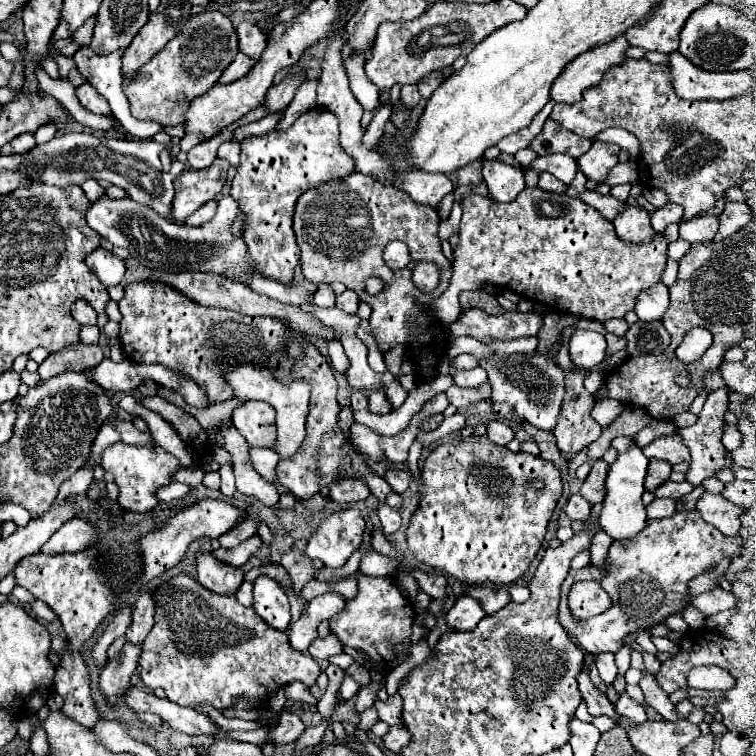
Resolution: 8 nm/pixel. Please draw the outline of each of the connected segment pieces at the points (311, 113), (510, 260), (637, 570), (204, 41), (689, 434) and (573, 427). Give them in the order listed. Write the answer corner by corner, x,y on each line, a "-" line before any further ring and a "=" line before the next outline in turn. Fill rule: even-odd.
320,106
304,112
286,130
270,130
264,136
248,136
242,140
240,168
232,180
230,196
238,204
238,216
244,216
242,238
260,276
294,286
294,268
300,250
292,232
292,214
298,196
320,182
352,172
352,158
338,144
338,120
=
524,188
524,192
520,192
520,196
516,196
514,202
508,202
508,204
500,204
500,202
494,202
492,198
488,196
480,196
480,194
470,194
468,198
464,198
462,202
462,210
464,210
464,216
462,216
462,222
460,222
460,246
454,250
454,272
452,272
452,278
450,278
450,286
446,288
446,292
442,296
438,296
436,300
432,300
432,312
436,316
438,322
442,322
444,326
452,324
458,316
460,316
460,304
458,304
458,294
462,290
478,290
480,284
494,284
498,288
506,288
506,290
512,290
516,294
520,294
522,298
526,300
532,300
532,302
542,302
544,306
552,308
552,310
560,310
560,312
566,312
566,314
572,314
576,318
592,318
592,320
598,320
598,322
604,322
608,318
624,318
624,314
628,310
634,308
634,302
636,302
636,294
652,284
656,284
660,280
660,274
664,270
664,264
666,264
666,240
662,238
662,234
656,234
654,240
650,244
640,244
640,246
630,246
630,244
624,244
616,232
614,232
614,226
612,222
604,220
596,210
592,210
588,204
584,204
582,200
578,198
570,198
568,194
552,194
552,192
544,192
540,188
=
676,512
670,518
648,520
644,532
634,540
614,542
608,552
608,576
602,576
596,568
584,566
580,570
570,570
562,582
558,620
570,636
590,654
600,652
618,652
622,640
636,630
650,628
656,622
662,622
666,616
684,610
688,598
688,582
698,574
706,572
712,566
718,566
722,560
732,560
740,554
742,538
728,538
716,528
706,524
700,518
700,512
-
580,580
600,580
602,588
610,594
612,606
608,612
602,612
590,620
574,620
568,610
568,592
570,586
=
206,10
196,14
152,60
148,60
134,76
122,76
122,88
136,120
154,120
162,126
178,126
184,122
188,104
212,88
224,68
238,52
236,30
222,12
=
716,390
712,394
708,394
706,402
704,402
704,408
698,416
698,422
690,428
684,428
680,430
680,436
684,440
684,444
690,448
690,454
692,454
692,462
690,462
690,470
686,472
686,480
692,484
692,486
700,486
706,478
710,478
716,470
720,468
726,468
732,464
732,460
728,460
728,454
726,454
726,448
722,446
720,438
722,438
722,424
724,424
724,414
728,410
728,390
=
566,372
566,396
562,402
562,414
558,426
552,430
558,450
564,454
578,454
588,444
598,440
602,428
590,416
596,400
586,392
582,380
586,374

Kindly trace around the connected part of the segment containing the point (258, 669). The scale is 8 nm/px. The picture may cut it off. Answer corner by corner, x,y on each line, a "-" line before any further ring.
180,574
158,586
154,598
158,606
154,616
156,624
142,642
140,678
150,688
164,688
170,702
180,706
212,704
216,710
222,710
246,696
260,706
272,692
290,682
302,682
308,688
316,684
316,678
320,676
318,662
308,654
296,652
288,644
286,632
270,628
252,608
244,608
234,596
214,594
192,576

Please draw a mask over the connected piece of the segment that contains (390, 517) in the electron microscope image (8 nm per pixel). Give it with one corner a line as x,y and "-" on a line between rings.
380,504
380,506
378,506
378,518
380,518
380,524
382,524
380,532
382,532
384,536
396,534
396,532
400,530
400,526
402,526
402,516
400,516
400,512
398,512
396,508
388,506
388,504

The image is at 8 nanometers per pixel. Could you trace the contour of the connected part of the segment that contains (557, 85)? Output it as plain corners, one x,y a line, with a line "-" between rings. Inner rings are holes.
620,34
618,38
610,40
608,44
580,54
554,80
552,90
550,90
552,100
566,102
566,104
578,102
582,96
582,90
600,84
600,80
608,68
614,68
616,64
622,64
626,60
628,48
630,48
628,40
624,40
624,34

